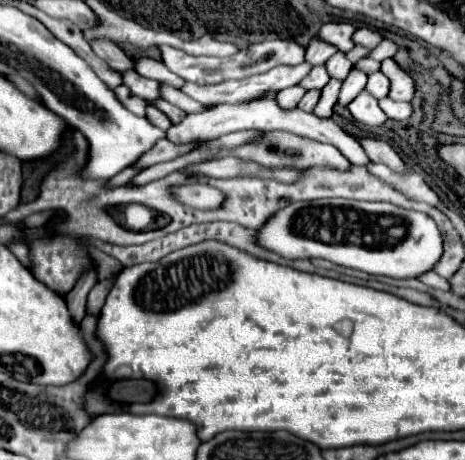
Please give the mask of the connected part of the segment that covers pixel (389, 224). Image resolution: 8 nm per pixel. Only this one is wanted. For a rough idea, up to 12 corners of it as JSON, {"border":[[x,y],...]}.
{"border":[[291,203],[259,245],[393,279],[443,255],[427,213]]}

